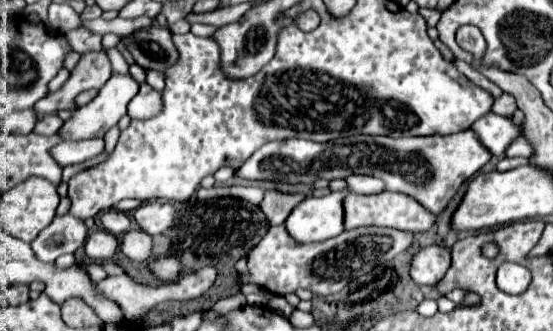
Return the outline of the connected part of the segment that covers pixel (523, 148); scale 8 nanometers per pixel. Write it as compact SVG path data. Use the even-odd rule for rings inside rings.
M516 137L511 145L508 145L505 153L506 157L530 157L532 155L532 147L524 137Z

